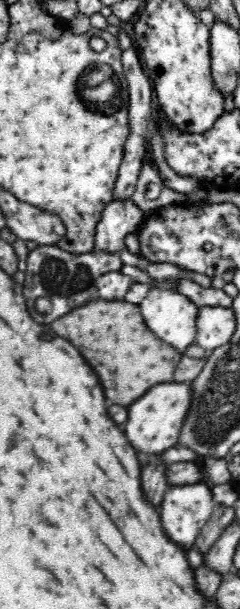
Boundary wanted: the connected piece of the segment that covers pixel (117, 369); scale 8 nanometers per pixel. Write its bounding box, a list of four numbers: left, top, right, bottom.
[50,299,183,405]

